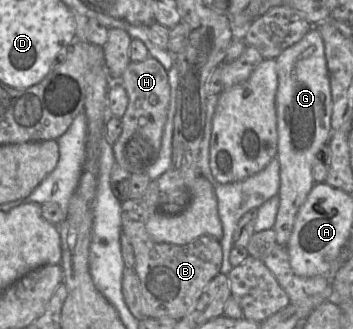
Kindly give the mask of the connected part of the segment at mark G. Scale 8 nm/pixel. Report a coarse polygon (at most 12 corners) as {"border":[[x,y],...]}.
{"border":[[312,28],[276,59],[279,207],[286,246],[331,136],[324,43]]}

